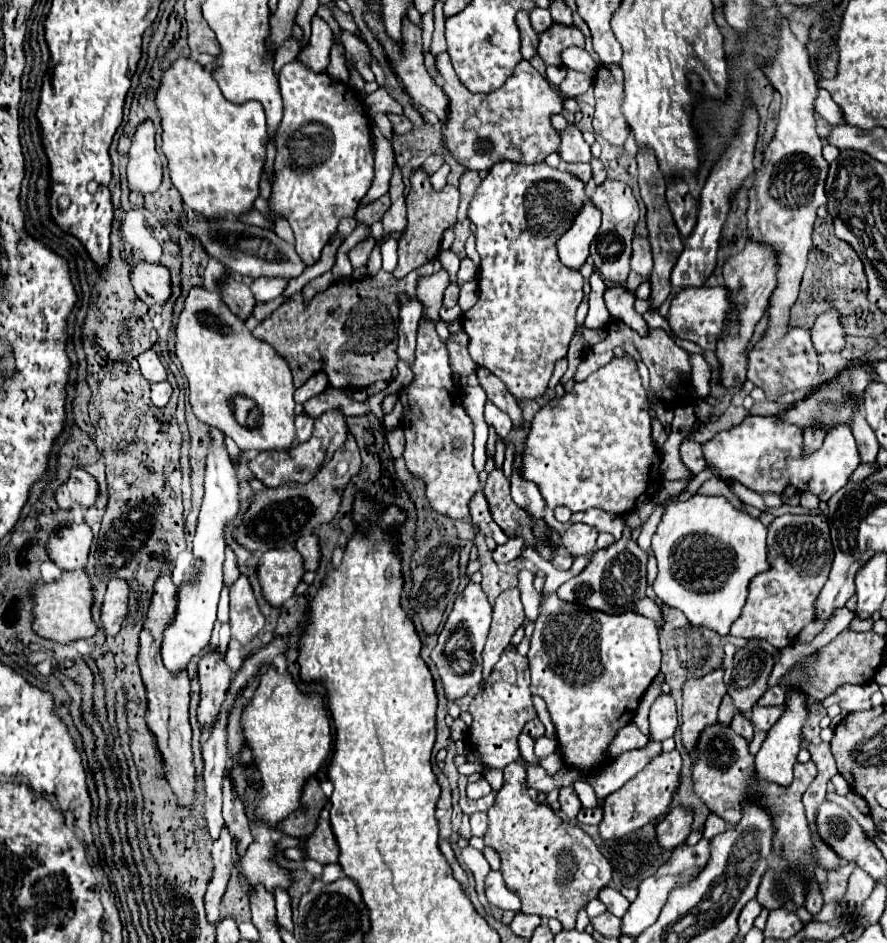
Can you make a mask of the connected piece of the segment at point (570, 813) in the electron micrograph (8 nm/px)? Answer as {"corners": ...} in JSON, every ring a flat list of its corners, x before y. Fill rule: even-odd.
{"corners":[[561,788,561,794,559,794,559,802,561,802,561,810,565,812,567,818,576,818,577,814,582,808,581,802,579,802,579,796,573,788]]}

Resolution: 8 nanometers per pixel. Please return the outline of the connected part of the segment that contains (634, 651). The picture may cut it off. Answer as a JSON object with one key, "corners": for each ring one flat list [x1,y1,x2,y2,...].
{"corners":[[555,592,541,594,539,616,531,636,529,668,531,668,531,694,541,696,547,704,549,716,557,730,557,742,567,766,583,772,595,772,605,766,607,748,619,728,631,722,651,680,659,674,661,650,657,622,635,612,607,614,581,604,569,604]]}

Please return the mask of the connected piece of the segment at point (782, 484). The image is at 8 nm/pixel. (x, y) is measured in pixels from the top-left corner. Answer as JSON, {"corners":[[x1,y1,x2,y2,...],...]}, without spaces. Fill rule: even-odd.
{"corners":[[747,416,739,426,733,426,731,430,725,432,717,432,709,442,703,444,703,458,707,462,707,468,713,468,721,480,739,482,757,494,767,494,767,492,781,494,787,486,793,486,797,492,813,492,815,496,819,496,819,500,829,500,839,488,843,488,849,482,853,470,861,464,859,450,849,424,835,424,827,432,821,448,805,456,803,430,797,424,779,422,773,416]]}

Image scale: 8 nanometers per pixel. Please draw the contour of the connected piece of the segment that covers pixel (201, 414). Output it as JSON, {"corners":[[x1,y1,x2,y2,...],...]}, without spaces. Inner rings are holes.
{"corners":[[201,286,191,288,173,330,175,356,189,382,189,404,193,414,207,426,231,436,243,452,289,450,295,438,295,386,285,358,263,340,257,340,247,330,245,322,229,312,217,290,209,292],[235,396,247,396,255,402,243,424,233,412]]}

